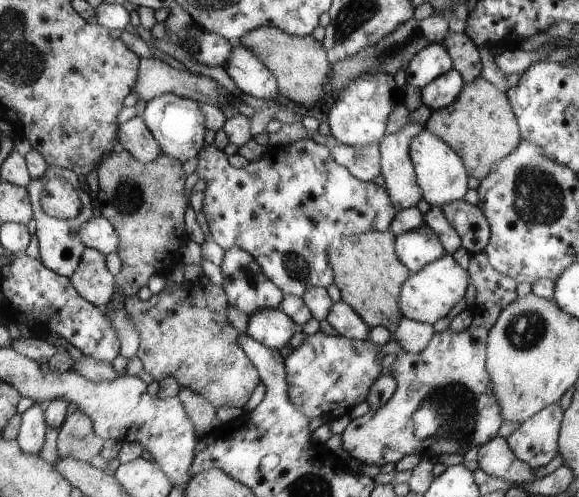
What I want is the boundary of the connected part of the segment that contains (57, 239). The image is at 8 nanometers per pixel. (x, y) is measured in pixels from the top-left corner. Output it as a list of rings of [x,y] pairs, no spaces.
[[[47,166],[46,173],[47,177],[57,176],[58,178],[66,179],[77,190],[79,199],[81,200],[81,211],[75,219],[58,220],[57,218],[48,216],[41,207],[40,197],[44,179],[32,179],[25,187],[29,192],[29,201],[33,204],[33,214],[36,221],[35,234],[39,240],[40,262],[50,268],[51,271],[68,278],[78,269],[82,254],[85,253],[86,247],[81,241],[79,228],[83,222],[89,221],[93,217],[93,211],[91,211],[91,197],[85,193],[86,187],[84,186],[83,179],[74,171],[59,166]]]

